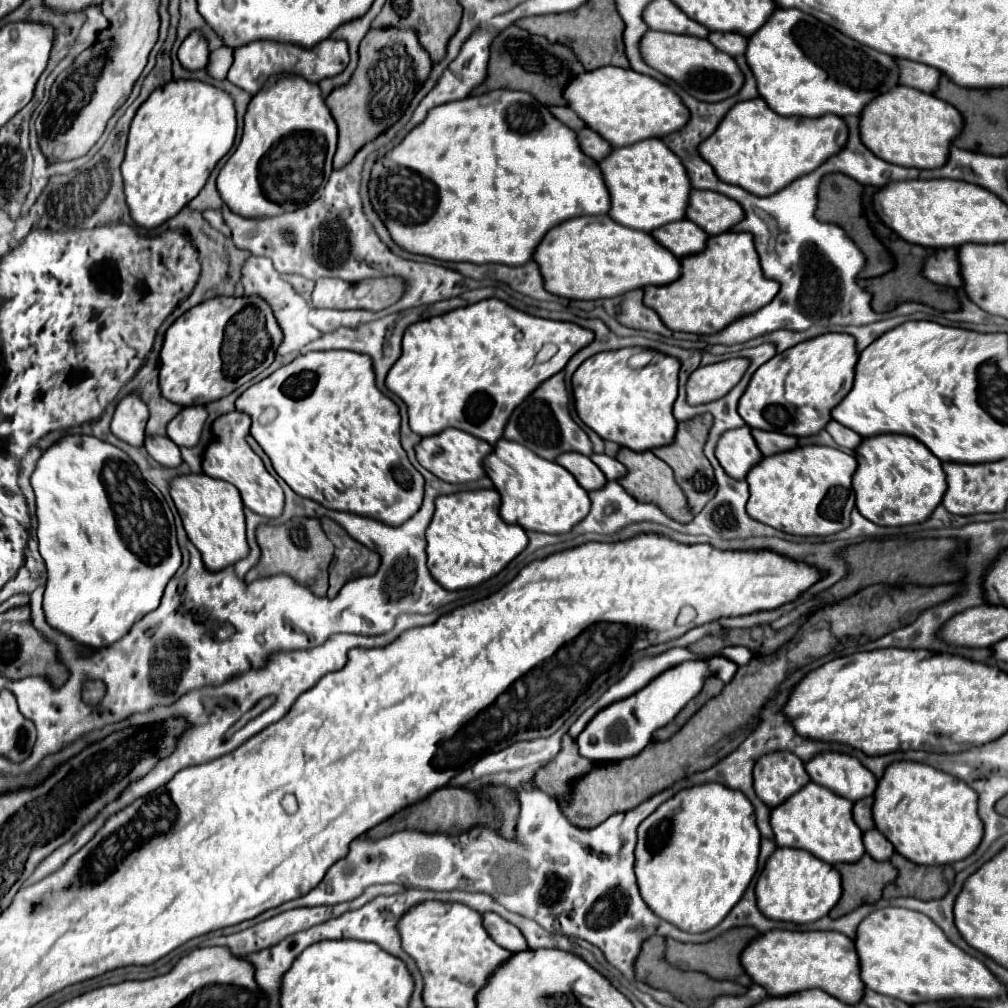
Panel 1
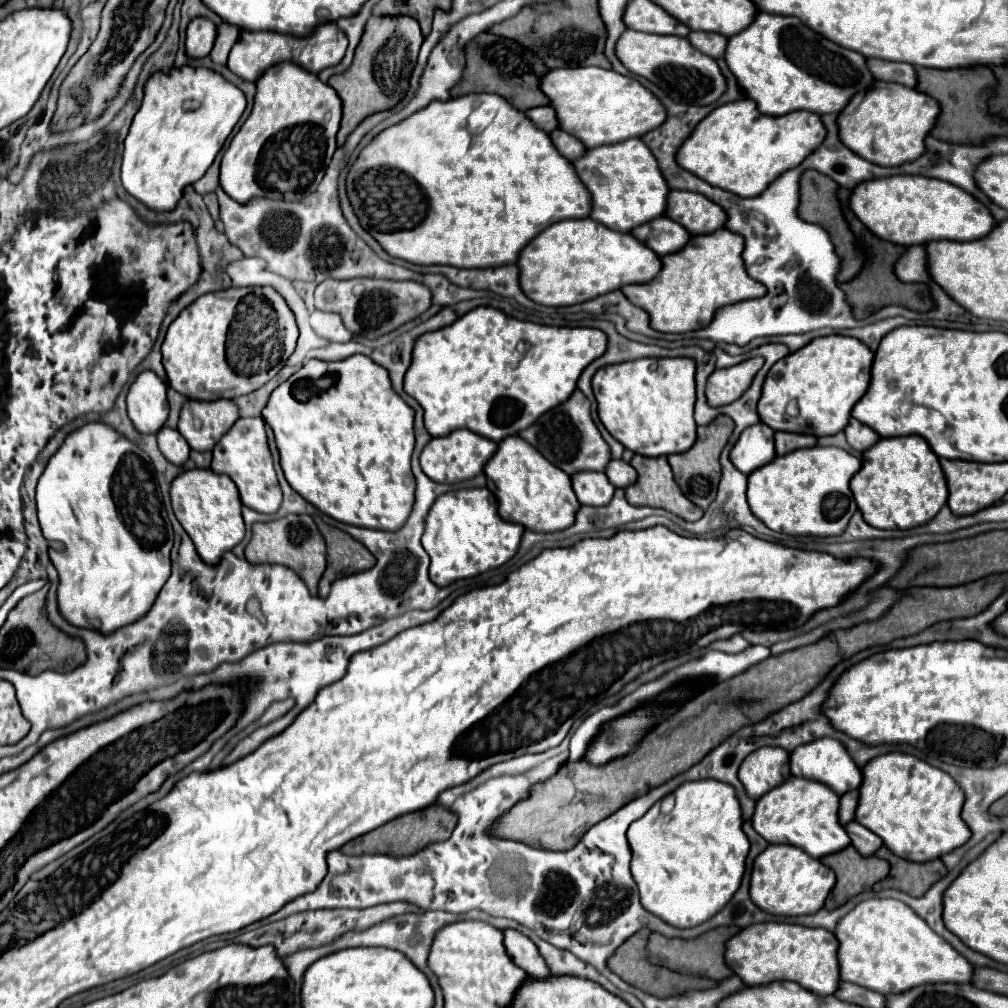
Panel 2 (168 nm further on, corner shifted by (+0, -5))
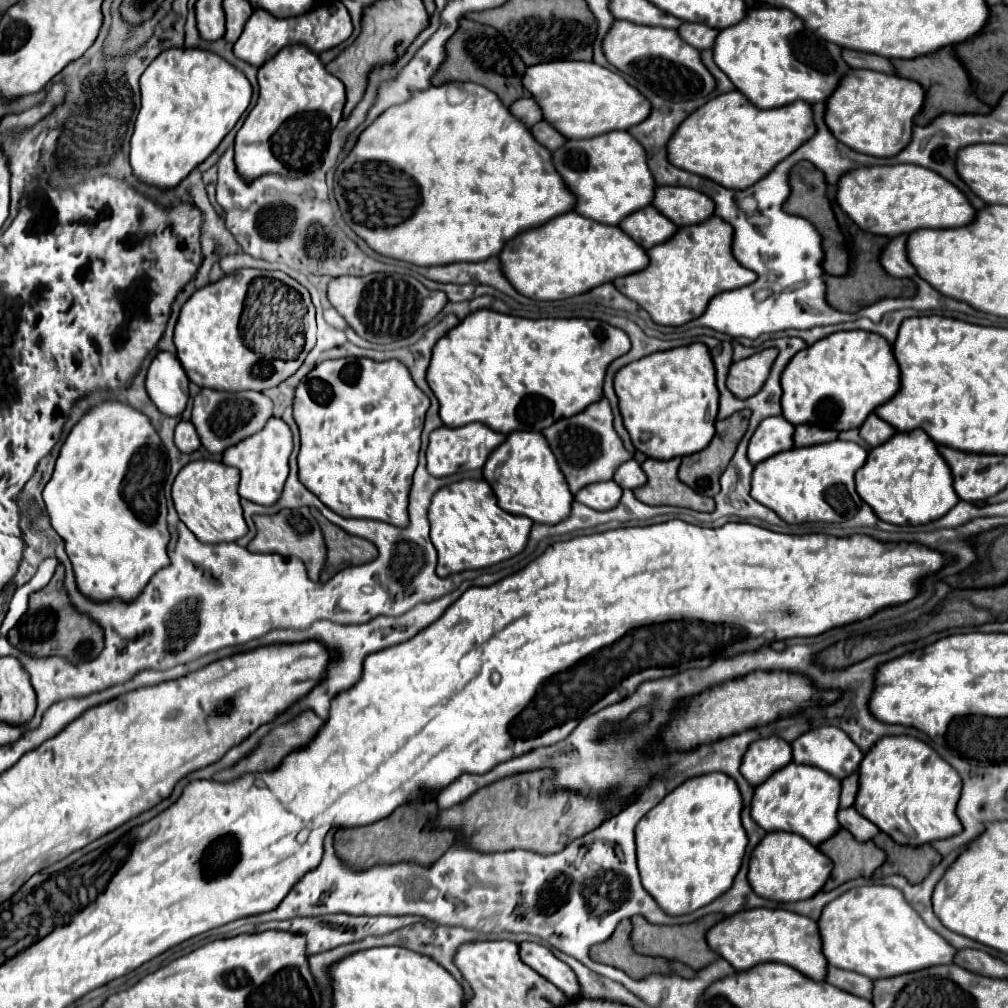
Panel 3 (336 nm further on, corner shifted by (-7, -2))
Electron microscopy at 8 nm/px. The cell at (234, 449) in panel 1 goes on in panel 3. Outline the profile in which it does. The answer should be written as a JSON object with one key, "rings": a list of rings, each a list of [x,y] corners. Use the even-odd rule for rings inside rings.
{"rings":[[[272,417],[260,433],[246,437],[244,441],[228,447],[224,451],[222,463],[240,469],[240,497],[258,505],[274,505],[280,499],[288,477],[288,457],[292,453],[292,433],[282,419]]]}

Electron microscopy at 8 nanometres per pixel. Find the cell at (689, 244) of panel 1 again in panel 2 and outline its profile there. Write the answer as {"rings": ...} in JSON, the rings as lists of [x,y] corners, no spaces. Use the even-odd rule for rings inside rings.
{"rings":[[[661,216],[649,224],[641,224],[633,228],[631,234],[641,240],[647,248],[651,248],[657,256],[677,252],[691,236],[683,226],[669,220],[667,216]]]}

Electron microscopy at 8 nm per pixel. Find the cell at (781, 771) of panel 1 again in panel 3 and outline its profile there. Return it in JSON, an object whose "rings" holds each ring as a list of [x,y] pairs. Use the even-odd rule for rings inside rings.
{"rings":[[[766,737],[754,741],[748,747],[742,759],[740,773],[752,787],[758,787],[764,783],[764,779],[774,775],[778,769],[786,767],[790,761],[792,761],[790,743],[786,743],[780,737]]]}

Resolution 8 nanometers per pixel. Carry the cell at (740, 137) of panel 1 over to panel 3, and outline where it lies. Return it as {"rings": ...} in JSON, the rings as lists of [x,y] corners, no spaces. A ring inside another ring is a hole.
{"rings":[[[730,91],[710,99],[676,129],[668,143],[668,157],[672,165],[712,179],[728,189],[748,189],[756,181],[760,181],[760,177],[766,177],[768,171],[784,161],[784,157],[790,157],[800,145],[804,145],[804,141],[808,141],[812,133],[816,133],[816,125],[812,125],[812,107],[808,103],[796,101],[782,109],[762,111],[756,109],[740,91]]]}

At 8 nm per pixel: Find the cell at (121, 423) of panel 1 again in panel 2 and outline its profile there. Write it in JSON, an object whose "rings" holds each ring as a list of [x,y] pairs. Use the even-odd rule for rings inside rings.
{"rings":[[[143,370],[129,388],[127,412],[135,428],[145,434],[155,434],[169,416],[167,384],[153,372]]]}

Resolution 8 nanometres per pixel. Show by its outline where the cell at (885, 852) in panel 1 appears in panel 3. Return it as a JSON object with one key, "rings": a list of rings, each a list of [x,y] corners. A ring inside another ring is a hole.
{"rings":[[[848,807],[848,809],[840,809],[838,811],[838,821],[840,821],[840,827],[848,829],[858,841],[872,841],[880,831],[876,829],[876,825],[868,823],[854,807]]]}

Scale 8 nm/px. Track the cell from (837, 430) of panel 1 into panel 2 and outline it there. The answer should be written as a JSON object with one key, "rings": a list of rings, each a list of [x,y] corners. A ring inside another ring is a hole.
{"rings":[[[855,418],[849,420],[849,426],[845,428],[845,436],[847,436],[849,446],[855,448],[855,450],[859,450],[859,452],[871,448],[881,438],[877,432],[873,432],[873,428],[865,426],[863,422],[859,422]]]}

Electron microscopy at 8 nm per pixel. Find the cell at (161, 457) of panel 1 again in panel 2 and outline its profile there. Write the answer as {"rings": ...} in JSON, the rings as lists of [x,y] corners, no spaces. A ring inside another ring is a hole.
{"rings":[[[165,426],[165,428],[161,428],[157,432],[157,440],[159,440],[161,452],[167,456],[167,460],[171,464],[183,464],[183,462],[187,462],[191,448],[189,448],[187,440],[177,430]]]}

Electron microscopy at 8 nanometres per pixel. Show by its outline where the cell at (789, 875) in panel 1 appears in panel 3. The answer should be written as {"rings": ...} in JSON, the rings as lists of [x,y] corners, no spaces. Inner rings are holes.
{"rings":[[[776,831],[768,833],[760,841],[760,845],[752,851],[748,881],[756,895],[778,903],[790,903],[814,897],[824,887],[830,873],[832,873],[832,861],[824,853],[820,853],[814,845],[804,841],[804,837]]]}

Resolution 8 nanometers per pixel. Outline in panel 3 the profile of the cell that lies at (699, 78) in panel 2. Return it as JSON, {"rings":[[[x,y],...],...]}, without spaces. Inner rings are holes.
{"rings":[[[614,21],[612,29],[604,39],[606,59],[622,71],[632,83],[648,87],[656,95],[670,101],[692,101],[698,97],[708,97],[716,89],[712,73],[704,67],[700,51],[684,43],[676,29],[646,27],[630,21]]]}

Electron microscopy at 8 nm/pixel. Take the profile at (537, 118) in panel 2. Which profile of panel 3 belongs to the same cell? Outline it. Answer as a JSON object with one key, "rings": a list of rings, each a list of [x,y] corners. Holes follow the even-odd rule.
{"rings":[[[518,99],[514,105],[510,105],[512,115],[516,115],[526,127],[536,125],[538,121],[542,121],[542,109],[534,99]]]}

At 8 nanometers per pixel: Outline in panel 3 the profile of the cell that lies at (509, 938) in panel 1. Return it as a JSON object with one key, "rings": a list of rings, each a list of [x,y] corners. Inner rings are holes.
{"rings":[[[524,941],[520,943],[520,957],[526,965],[530,965],[534,971],[538,971],[542,977],[546,977],[550,983],[554,983],[560,991],[564,991],[566,997],[578,997],[580,995],[580,985],[576,981],[574,971],[556,959],[550,949],[546,949],[540,943]]]}

